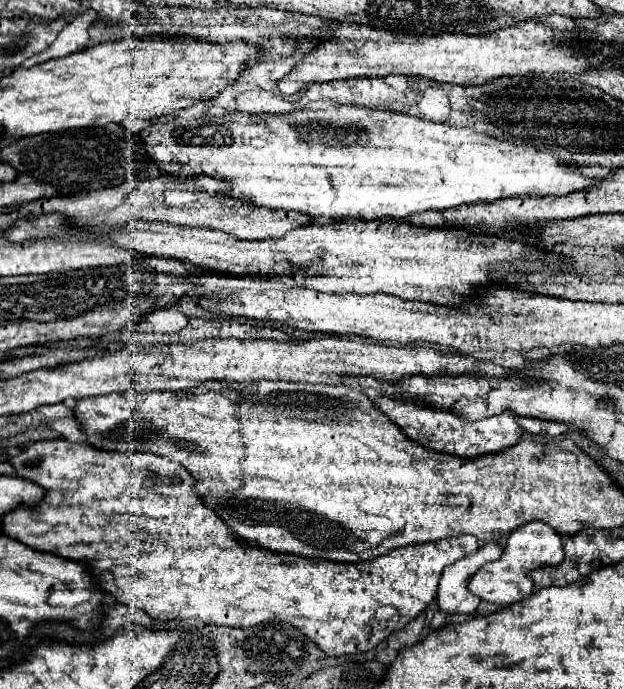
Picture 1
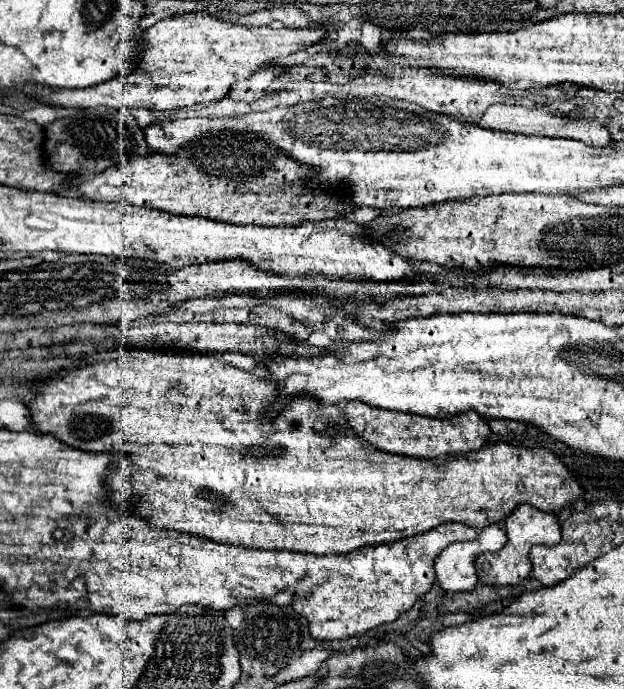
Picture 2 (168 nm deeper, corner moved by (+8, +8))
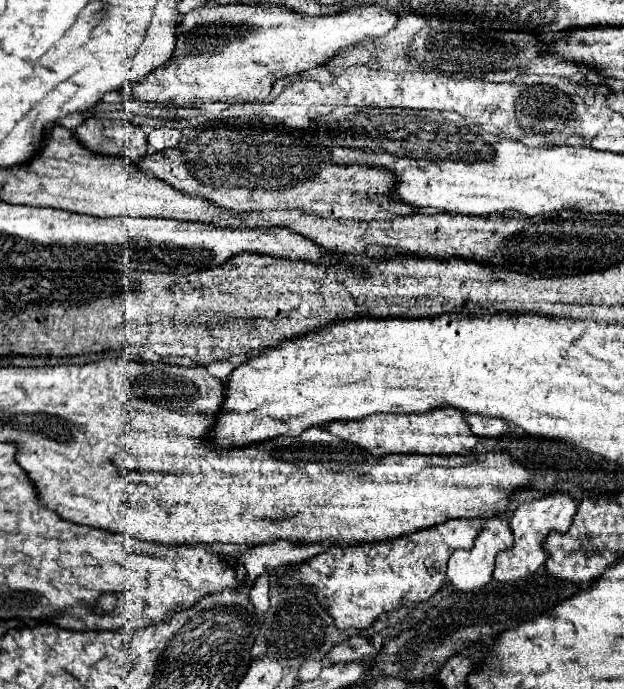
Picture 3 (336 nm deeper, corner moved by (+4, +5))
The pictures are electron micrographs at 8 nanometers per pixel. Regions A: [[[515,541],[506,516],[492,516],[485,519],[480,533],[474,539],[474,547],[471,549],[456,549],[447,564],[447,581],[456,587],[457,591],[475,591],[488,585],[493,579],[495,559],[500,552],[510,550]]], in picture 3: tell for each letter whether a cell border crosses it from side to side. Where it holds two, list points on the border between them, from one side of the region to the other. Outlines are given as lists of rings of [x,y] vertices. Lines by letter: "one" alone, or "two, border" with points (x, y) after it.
A: one

